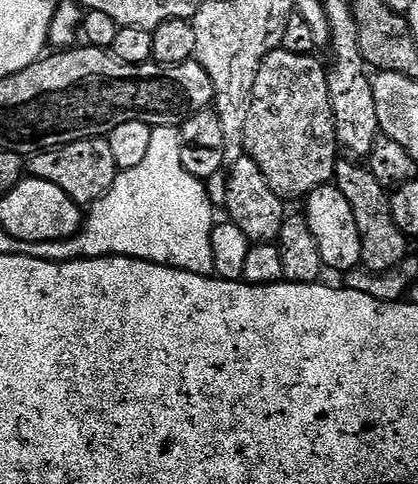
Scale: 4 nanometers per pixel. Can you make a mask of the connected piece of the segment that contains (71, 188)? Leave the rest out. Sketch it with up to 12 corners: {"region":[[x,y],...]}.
{"region":[[105,137],[44,149],[28,176],[76,205],[107,195],[118,172]]}

